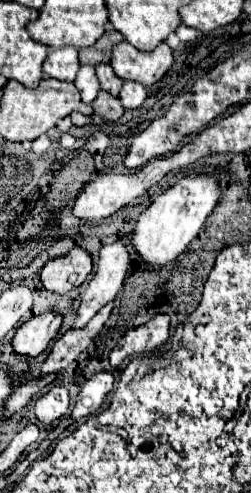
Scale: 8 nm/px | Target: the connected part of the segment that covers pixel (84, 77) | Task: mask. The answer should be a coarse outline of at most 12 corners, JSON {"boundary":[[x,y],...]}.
{"boundary":[[81,65],[75,87],[83,103],[91,103],[99,93],[93,65]]}

